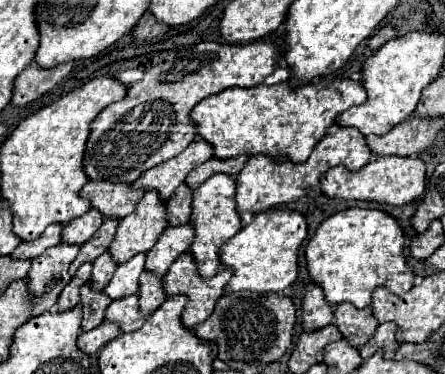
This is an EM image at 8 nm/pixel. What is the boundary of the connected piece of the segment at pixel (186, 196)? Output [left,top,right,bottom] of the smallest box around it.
[165,184,193,226]

